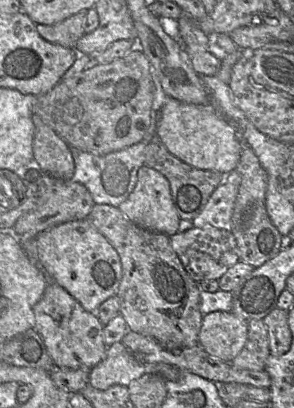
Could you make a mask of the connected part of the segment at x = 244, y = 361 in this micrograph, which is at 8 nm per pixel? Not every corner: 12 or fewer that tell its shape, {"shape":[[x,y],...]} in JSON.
{"shape":[[249,320],[247,341],[230,362],[264,371],[270,355],[263,320]]}

